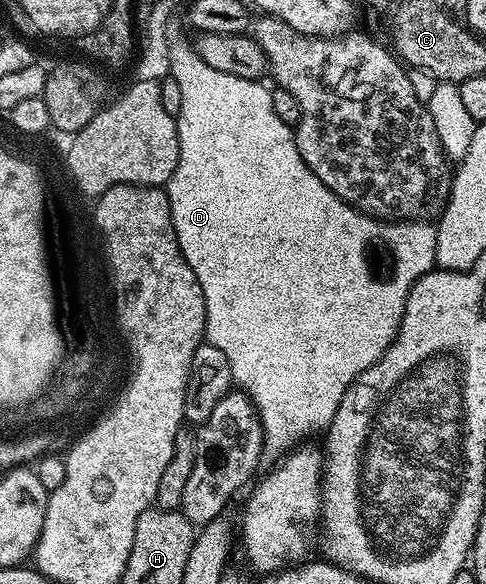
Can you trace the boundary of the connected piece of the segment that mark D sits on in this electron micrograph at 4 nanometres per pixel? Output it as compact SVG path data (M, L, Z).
M172 50L171 53L171 77L180 83L181 87L181 111L177 118L179 125L179 160L177 161L177 169L173 173L173 177L167 184L165 190L167 192L167 200L169 201L169 209L171 210L171 220L173 221L173 229L177 233L177 241L181 245L181 253L185 257L185 261L189 265L189 269L193 269L193 273L197 273L197 281L201 285L201 293L205 297L205 313L207 314L207 329L205 332L206 342L213 344L217 349L221 349L221 353L225 353L225 357L229 357L229 369L234 386L243 394L251 396L251 403L255 407L255 414L259 416L259 424L263 427L263 448L262 454L268 459L279 461L284 458L292 449L298 448L300 444L310 435L326 432L327 427L333 421L333 413L337 413L337 405L341 405L341 397L345 393L345 389L354 381L361 373L365 373L365 369L369 369L384 353L389 349L389 345L395 339L396 333L401 325L401 317L405 313L405 305L407 298L411 292L411 286L423 275L428 275L435 267L435 246L437 245L437 237L435 236L435 227L428 225L423 221L391 221L386 224L387 227L383 231L383 235L387 239L399 239L399 247L395 247L391 251L391 276L387 280L378 279L371 272L371 263L367 260L367 246L371 243L371 238L378 233L380 224L372 219L370 215L365 215L361 211L349 206L345 201L341 201L341 197L337 197L329 190L326 185L318 179L317 176L309 169L309 165L305 165L305 161L301 157L301 153L295 144L295 133L292 128L285 125L285 121L281 121L281 117L277 117L277 113L273 113L273 97L268 88L263 88L262 82L254 79L242 79L241 77L233 77L229 73L217 73L217 69L209 69L209 65L205 65L205 61L199 56L198 50L191 51Z

